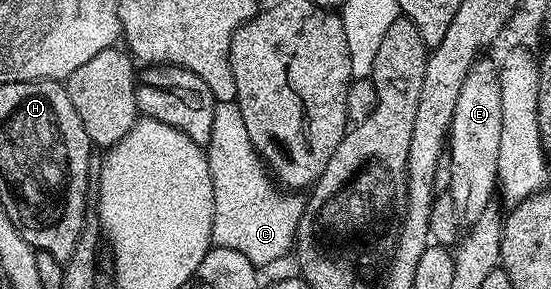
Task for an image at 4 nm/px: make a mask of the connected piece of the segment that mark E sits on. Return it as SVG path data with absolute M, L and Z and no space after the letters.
M486 57L478 58L459 89L459 101L455 101L455 117L449 126L447 150L451 157L451 183L447 194L455 201L457 214L462 224L472 225L490 207L492 197L498 190L497 170L499 169L499 133L503 133L503 93L499 89L499 67Z

